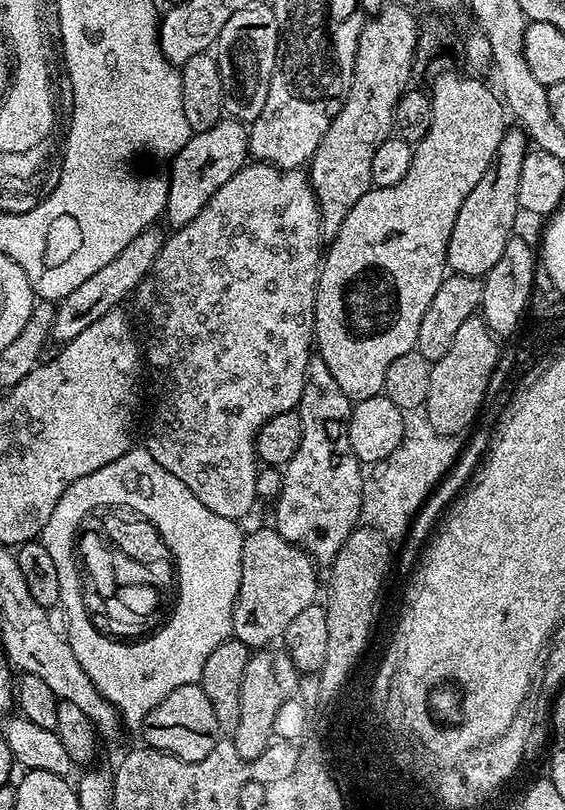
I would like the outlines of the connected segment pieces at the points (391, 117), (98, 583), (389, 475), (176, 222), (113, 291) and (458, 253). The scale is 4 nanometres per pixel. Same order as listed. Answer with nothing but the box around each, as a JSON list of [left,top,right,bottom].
[[310,2,420,237],[38,446,245,725],[360,432,463,546],[166,118,249,229],[51,226,166,342],[448,127,530,278]]

